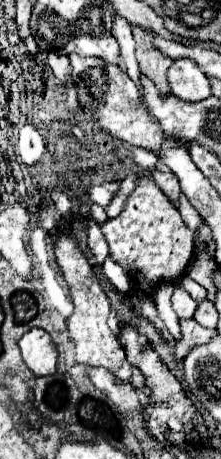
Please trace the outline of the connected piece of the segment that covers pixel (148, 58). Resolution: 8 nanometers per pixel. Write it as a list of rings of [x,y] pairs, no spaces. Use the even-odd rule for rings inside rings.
[[[132,25],[134,39],[136,39],[136,57],[140,63],[140,71],[148,77],[154,79],[154,83],[162,89],[168,91],[168,81],[166,81],[166,71],[172,65],[172,59],[164,55],[152,41],[152,35],[142,31],[138,25]]]

